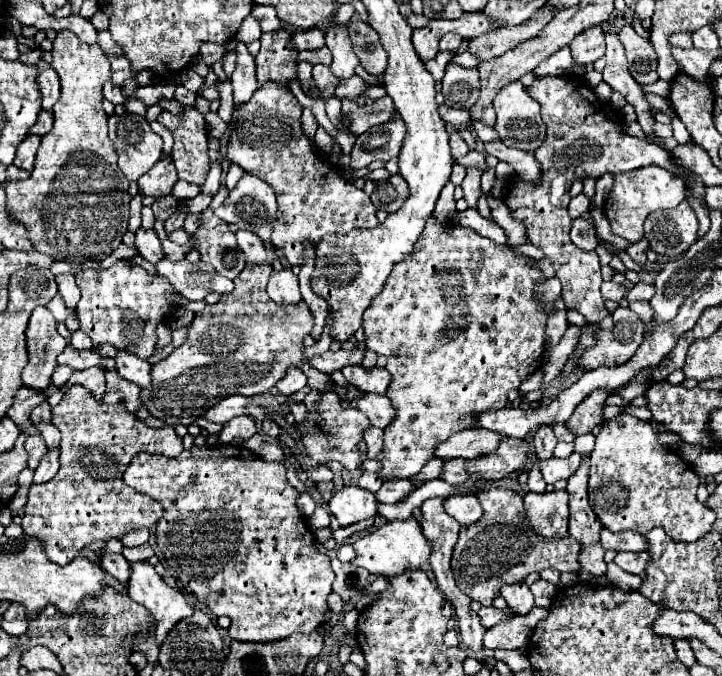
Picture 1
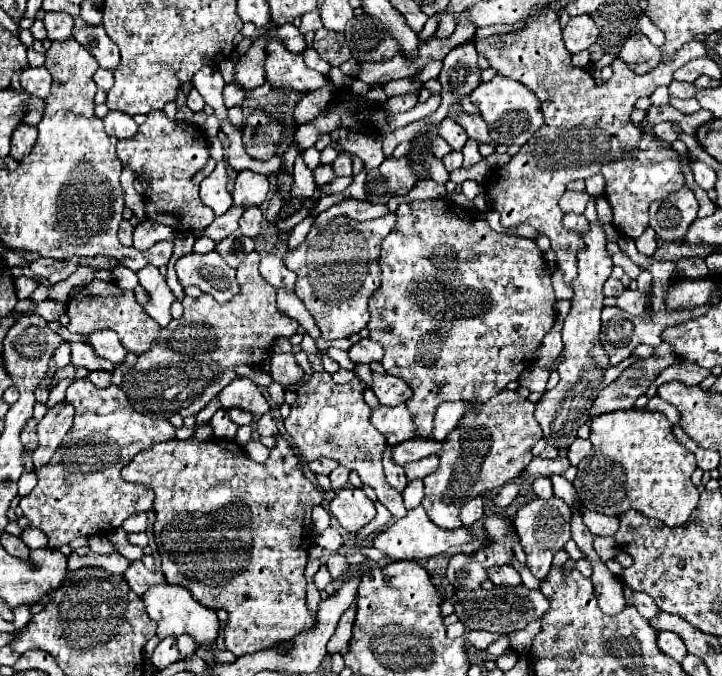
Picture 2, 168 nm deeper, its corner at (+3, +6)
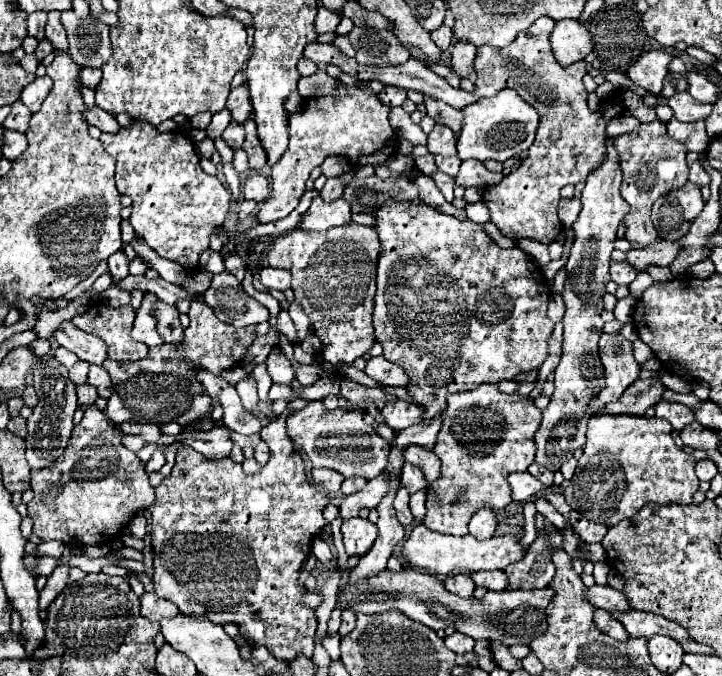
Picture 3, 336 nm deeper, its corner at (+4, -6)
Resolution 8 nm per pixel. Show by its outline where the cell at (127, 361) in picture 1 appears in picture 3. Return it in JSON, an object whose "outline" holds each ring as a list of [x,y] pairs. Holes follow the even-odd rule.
{"outline":[[[63,322],[53,336],[59,346],[71,350],[81,360],[87,360],[91,364],[103,364],[103,360],[107,358],[107,344],[103,344],[103,340],[71,326],[69,322]]]}

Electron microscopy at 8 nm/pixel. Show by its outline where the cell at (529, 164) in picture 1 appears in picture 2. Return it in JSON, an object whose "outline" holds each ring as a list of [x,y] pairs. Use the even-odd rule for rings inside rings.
{"outline":[[[460,112],[460,118],[456,118],[456,122],[466,130],[468,138],[472,138],[472,140],[476,140],[476,142],[482,142],[482,144],[498,146],[498,144],[492,144],[488,126],[486,126],[486,122],[484,122],[480,116],[472,116],[472,114]]]}

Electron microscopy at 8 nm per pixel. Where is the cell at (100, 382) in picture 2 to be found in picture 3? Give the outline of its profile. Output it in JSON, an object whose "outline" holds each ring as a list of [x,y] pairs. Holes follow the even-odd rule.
{"outline":[[[79,384],[77,386],[77,400],[79,400],[79,406],[85,410],[97,400],[97,390],[89,384]]]}

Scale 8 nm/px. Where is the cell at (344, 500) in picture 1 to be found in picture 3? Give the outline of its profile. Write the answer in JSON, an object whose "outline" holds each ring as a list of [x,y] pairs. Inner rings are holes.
{"outline":[[[351,518],[341,526],[343,542],[349,556],[363,556],[371,550],[371,544],[377,538],[377,526],[363,518]]]}

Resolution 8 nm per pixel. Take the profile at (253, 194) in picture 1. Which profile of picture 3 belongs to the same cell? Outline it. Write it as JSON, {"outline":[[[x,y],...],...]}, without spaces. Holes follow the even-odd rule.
{"outline":[[[249,174],[249,178],[243,184],[243,194],[249,200],[257,200],[263,202],[269,194],[269,180],[263,174]]]}

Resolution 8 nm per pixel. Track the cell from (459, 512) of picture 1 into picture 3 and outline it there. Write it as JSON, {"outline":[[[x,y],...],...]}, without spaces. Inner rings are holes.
{"outline":[[[483,508],[483,510],[475,512],[471,522],[469,522],[469,534],[475,536],[477,540],[491,538],[495,534],[495,528],[497,528],[497,516],[489,508]]]}

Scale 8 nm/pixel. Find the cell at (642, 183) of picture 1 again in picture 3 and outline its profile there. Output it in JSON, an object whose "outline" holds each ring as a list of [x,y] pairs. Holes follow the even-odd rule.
{"outline":[[[661,120],[641,124],[633,132],[617,136],[615,148],[621,156],[621,168],[623,168],[621,196],[631,206],[631,210],[625,218],[625,226],[627,226],[625,238],[633,246],[651,244],[657,238],[657,232],[655,232],[651,218],[649,218],[651,206],[659,196],[671,192],[673,188],[681,188],[687,182],[687,168],[689,168],[687,160],[685,160],[687,150],[681,142],[669,138],[667,126]]]}

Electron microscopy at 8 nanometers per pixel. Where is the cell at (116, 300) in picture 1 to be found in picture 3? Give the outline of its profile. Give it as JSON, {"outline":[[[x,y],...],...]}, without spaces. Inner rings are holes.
{"outline":[[[93,302],[85,314],[73,318],[71,322],[83,332],[101,338],[107,344],[111,360],[135,362],[145,358],[149,348],[131,340],[133,318],[135,314],[131,306],[111,308],[103,302]]]}

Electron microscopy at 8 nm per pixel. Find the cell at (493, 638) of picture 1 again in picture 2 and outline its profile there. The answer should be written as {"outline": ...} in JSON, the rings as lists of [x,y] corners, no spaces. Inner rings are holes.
{"outline":[[[502,634],[496,642],[492,642],[486,650],[492,654],[492,656],[500,656],[500,654],[504,654],[506,650],[510,648],[510,636],[509,634]]]}

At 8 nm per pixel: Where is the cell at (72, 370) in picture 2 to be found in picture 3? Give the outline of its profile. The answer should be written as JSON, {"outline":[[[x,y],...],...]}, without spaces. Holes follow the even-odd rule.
{"outline":[[[79,360],[75,366],[71,366],[71,368],[69,368],[69,376],[71,376],[71,380],[73,380],[75,384],[83,384],[83,382],[87,380],[89,366],[91,366],[91,364],[87,364],[87,362],[83,362],[83,360]]]}

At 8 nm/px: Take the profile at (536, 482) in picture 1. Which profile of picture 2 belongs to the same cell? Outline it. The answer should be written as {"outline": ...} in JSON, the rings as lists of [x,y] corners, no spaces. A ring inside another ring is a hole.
{"outline":[[[546,476],[536,478],[536,480],[532,482],[532,490],[534,490],[540,498],[552,496],[552,484],[550,484],[550,478],[546,478]]]}

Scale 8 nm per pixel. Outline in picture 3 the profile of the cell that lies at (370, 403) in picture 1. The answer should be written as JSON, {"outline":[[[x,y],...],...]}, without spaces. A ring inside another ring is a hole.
{"outline":[[[409,446],[405,450],[405,462],[417,466],[419,470],[423,470],[423,476],[427,480],[427,484],[435,482],[439,478],[439,458],[429,452],[429,450],[423,450],[421,446]]]}

